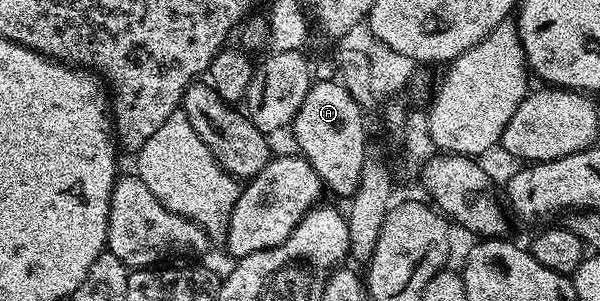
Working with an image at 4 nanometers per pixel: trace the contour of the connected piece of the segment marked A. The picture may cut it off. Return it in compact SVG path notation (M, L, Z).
M337 79L318 80L311 83L308 98L304 98L292 125L297 151L316 170L327 189L338 196L349 198L358 188L360 174L364 170L366 120L364 109Z

